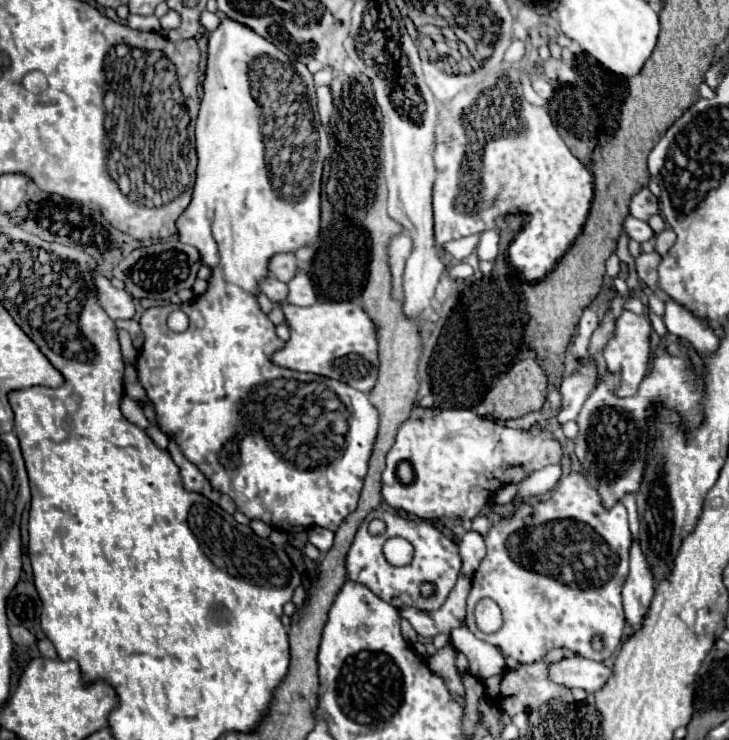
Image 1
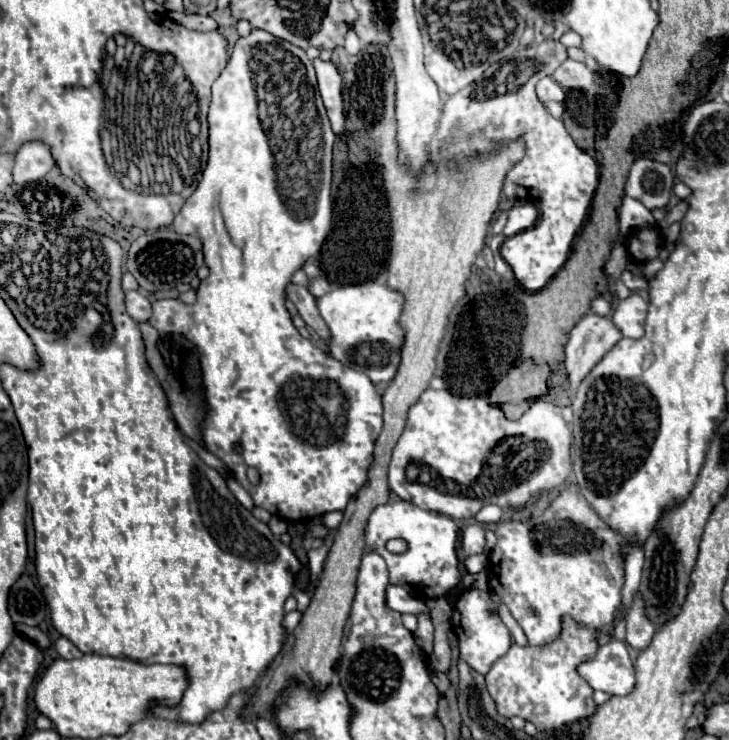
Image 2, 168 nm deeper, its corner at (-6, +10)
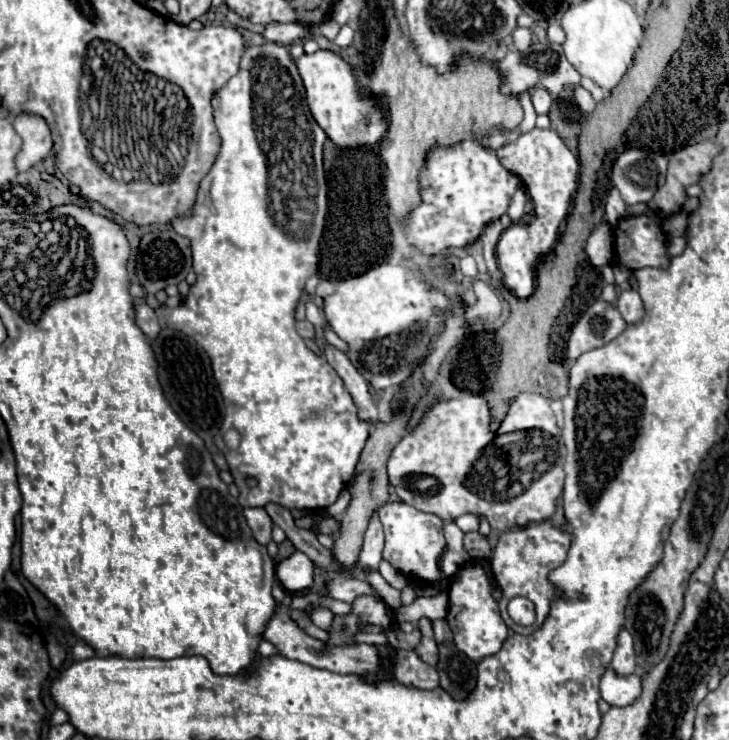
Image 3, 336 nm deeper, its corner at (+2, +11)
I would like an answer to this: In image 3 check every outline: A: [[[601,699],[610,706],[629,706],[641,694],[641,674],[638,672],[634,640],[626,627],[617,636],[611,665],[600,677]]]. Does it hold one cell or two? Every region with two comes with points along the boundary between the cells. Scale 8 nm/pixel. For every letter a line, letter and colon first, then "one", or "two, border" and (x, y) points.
A: two, border (610, 665), (617, 673), (637, 672)

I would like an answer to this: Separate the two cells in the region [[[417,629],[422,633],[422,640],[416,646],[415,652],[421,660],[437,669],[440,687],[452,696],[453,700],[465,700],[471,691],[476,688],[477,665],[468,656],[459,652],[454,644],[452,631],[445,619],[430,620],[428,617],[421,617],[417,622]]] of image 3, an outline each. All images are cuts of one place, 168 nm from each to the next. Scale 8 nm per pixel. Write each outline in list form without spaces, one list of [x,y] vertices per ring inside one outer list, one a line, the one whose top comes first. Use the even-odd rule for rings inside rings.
[[[421,617],[420,621],[417,622],[416,628],[420,629],[420,633],[422,633],[422,640],[415,649],[416,654],[426,664],[436,668],[439,661],[439,649],[431,620],[428,617]]]
[[[445,619],[431,622],[439,649],[436,669],[440,687],[452,696],[453,700],[465,700],[476,688],[477,665],[456,649],[452,631]]]

